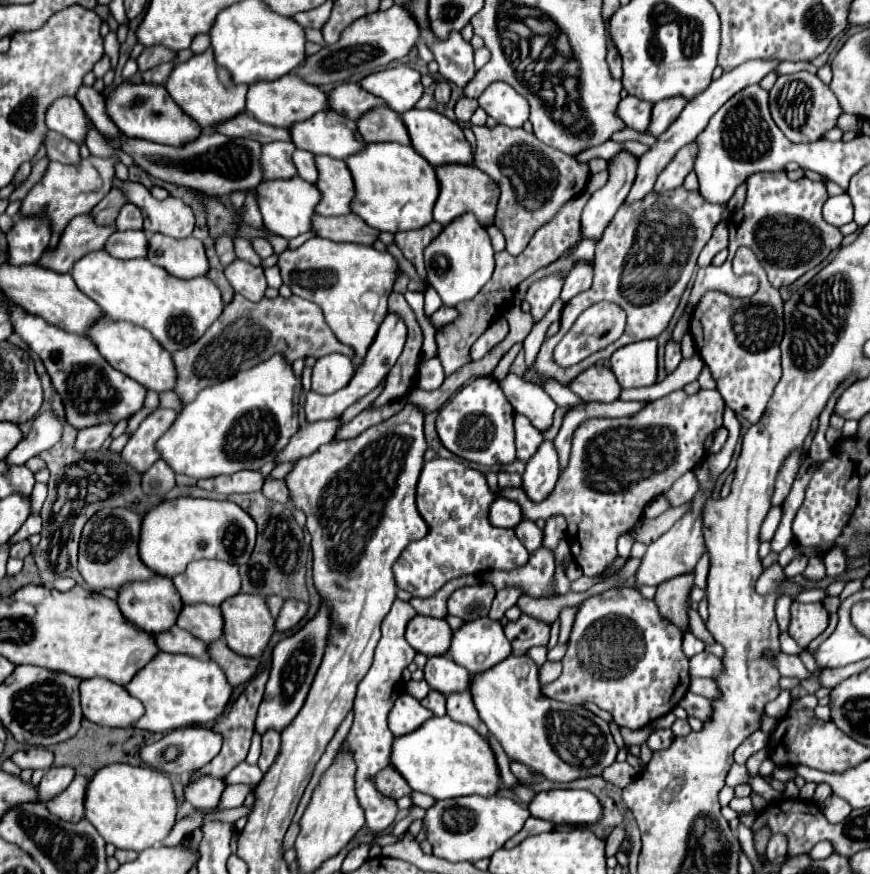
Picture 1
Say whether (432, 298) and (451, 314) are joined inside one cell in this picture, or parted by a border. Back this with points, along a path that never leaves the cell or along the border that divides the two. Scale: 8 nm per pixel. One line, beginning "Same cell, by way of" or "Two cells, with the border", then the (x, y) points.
Two cells, with the border (429, 318), (430, 315), (433, 315), (433, 313), (435, 313), (444, 305)

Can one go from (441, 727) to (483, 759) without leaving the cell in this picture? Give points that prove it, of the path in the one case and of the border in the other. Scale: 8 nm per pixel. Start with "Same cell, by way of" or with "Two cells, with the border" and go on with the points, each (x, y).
Same cell, by way of (454, 745)

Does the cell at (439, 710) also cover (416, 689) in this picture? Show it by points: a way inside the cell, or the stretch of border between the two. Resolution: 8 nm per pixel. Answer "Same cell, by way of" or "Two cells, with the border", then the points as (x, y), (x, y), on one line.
Two cells, with the border (420, 701), (423, 700), (423, 698), (425, 698), (425, 696), (427, 696), (427, 694), (429, 694), (429, 692), (432, 689)

